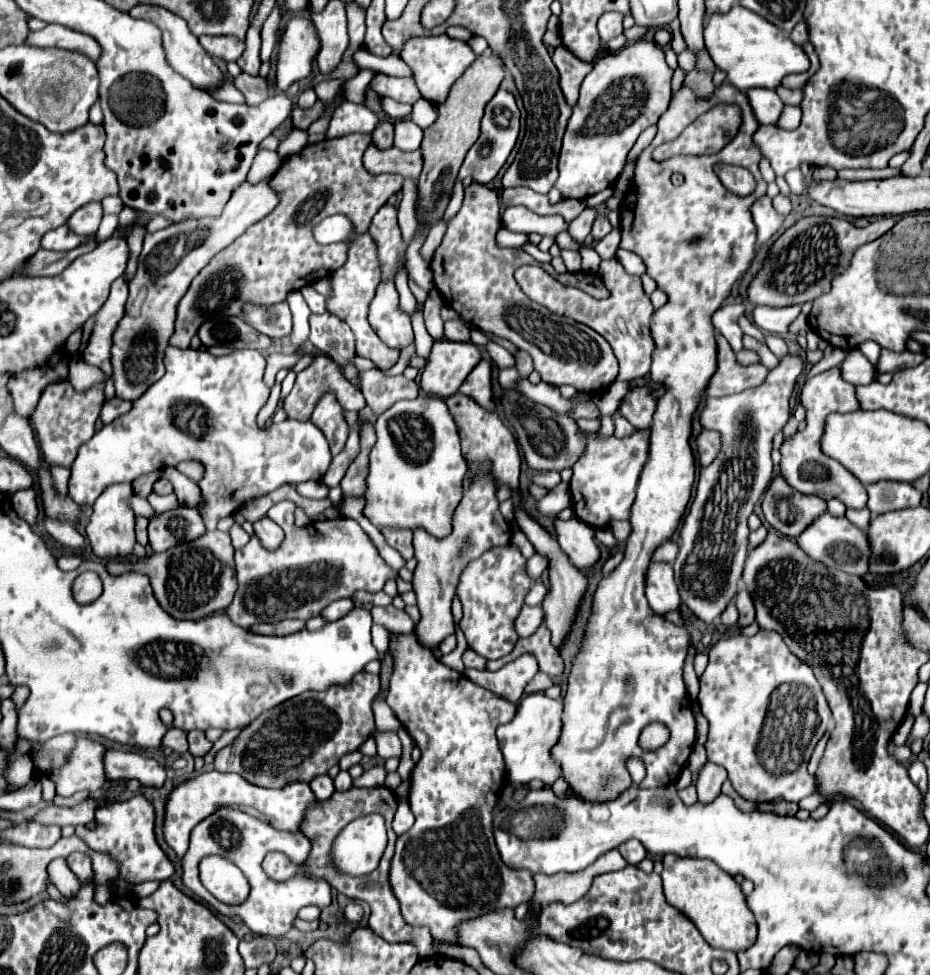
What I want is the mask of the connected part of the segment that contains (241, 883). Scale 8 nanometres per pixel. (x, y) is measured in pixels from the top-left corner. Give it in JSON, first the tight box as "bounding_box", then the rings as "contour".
{"bounding_box":[200,856,248,904],"contour":[[[206,856],[200,862],[200,880],[204,888],[226,904],[240,904],[248,896],[248,882],[240,868],[230,860],[218,856]]]}

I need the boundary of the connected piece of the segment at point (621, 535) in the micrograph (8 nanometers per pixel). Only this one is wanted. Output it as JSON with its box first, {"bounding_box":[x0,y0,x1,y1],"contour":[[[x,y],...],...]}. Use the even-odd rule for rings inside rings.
{"bounding_box":[610,522,630,542],"contour":[[[610,522],[610,530],[614,532],[614,536],[620,542],[624,542],[628,538],[628,534],[630,534],[630,524],[628,522]]]}

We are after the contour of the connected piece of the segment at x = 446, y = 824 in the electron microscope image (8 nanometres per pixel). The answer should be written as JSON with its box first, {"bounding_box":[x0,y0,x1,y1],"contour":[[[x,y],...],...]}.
{"bounding_box":[386,632,534,946],"contour":[[[390,632],[388,652],[394,660],[394,674],[390,678],[390,692],[386,702],[394,710],[402,728],[408,730],[408,734],[422,750],[422,758],[410,776],[412,786],[408,798],[416,822],[396,840],[396,852],[390,862],[388,880],[394,896],[400,902],[400,912],[406,924],[426,926],[430,928],[430,934],[436,942],[458,946],[460,924],[494,910],[514,910],[518,904],[530,902],[534,894],[532,874],[528,870],[510,870],[510,866],[498,858],[492,830],[494,808],[506,782],[506,762],[498,748],[496,728],[514,718],[516,706],[472,684],[460,672],[444,666],[430,650],[426,650],[426,646],[418,644],[414,632]]]}

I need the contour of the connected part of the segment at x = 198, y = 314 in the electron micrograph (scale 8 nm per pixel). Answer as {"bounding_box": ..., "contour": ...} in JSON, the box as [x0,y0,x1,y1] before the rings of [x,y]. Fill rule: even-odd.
{"bounding_box":[170,134,402,348],"contour":[[[346,134],[334,140],[308,144],[302,152],[290,156],[274,176],[280,204],[266,218],[250,226],[226,250],[194,278],[186,296],[178,304],[176,330],[170,346],[190,348],[192,336],[202,322],[216,316],[240,316],[244,302],[276,304],[286,300],[288,292],[300,290],[320,278],[334,274],[346,262],[350,242],[322,246],[314,240],[314,226],[332,214],[344,214],[354,226],[354,234],[366,234],[372,216],[402,188],[402,176],[370,174],[362,164],[362,154],[372,142],[370,134]]]}

